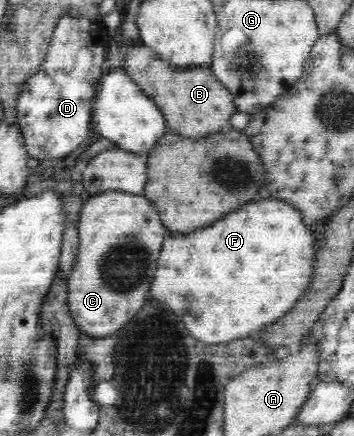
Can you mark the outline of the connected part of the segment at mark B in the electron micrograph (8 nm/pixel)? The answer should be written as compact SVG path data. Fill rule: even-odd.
M130 46L123 49L124 61L122 69L134 80L138 87L146 95L153 99L153 102L166 111L166 119L170 119L170 131L197 140L220 131L230 117L237 111L237 106L233 102L233 95L216 79L211 69L189 69L178 66L166 67L166 63L158 63L150 51L146 51L146 46Z

